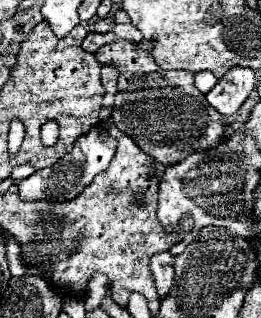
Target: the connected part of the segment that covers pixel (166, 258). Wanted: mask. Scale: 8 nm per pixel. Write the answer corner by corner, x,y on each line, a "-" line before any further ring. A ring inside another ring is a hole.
159,252
159,254
155,254
151,258
151,272
153,272
155,284
157,284
159,298
167,296
169,290
171,290
171,286
173,286
173,276
175,276
171,252

